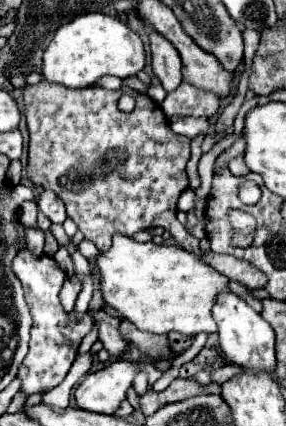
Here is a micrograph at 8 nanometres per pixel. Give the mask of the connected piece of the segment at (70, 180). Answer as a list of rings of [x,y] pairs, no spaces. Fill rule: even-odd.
[[[40,81],[38,85],[26,85],[24,87],[24,117],[30,133],[30,145],[28,145],[28,179],[34,185],[40,185],[44,189],[52,189],[66,205],[66,213],[78,229],[86,235],[88,241],[92,241],[100,251],[108,251],[112,245],[114,235],[134,235],[142,229],[162,227],[170,231],[172,239],[180,243],[188,253],[200,255],[206,265],[216,269],[218,273],[226,275],[228,279],[244,285],[246,289],[264,289],[266,287],[266,275],[252,267],[250,263],[236,259],[232,255],[218,255],[218,253],[202,253],[198,239],[194,239],[186,227],[176,219],[178,213],[178,197],[188,187],[186,177],[186,163],[190,159],[190,139],[172,133],[168,125],[168,117],[164,111],[144,95],[144,103],[136,103],[132,113],[122,113],[118,109],[120,95],[130,93],[136,101],[142,99],[140,93],[130,91],[126,87],[120,87],[118,91],[110,89],[98,89],[98,87],[86,87],[86,89],[68,89],[58,83]]]

